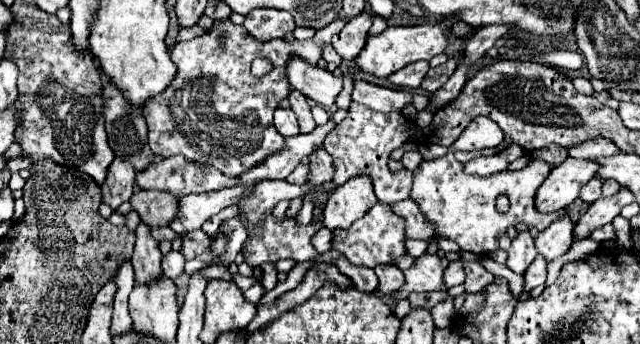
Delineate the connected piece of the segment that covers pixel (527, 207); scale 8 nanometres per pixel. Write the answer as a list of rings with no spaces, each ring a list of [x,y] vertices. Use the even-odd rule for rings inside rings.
[[[451,147],[445,157],[423,161],[413,171],[411,199],[419,205],[425,219],[433,223],[435,235],[455,241],[461,247],[461,251],[469,251],[477,257],[481,255],[489,257],[499,247],[497,235],[505,233],[507,227],[525,223],[529,227],[535,227],[537,231],[543,231],[553,219],[567,215],[567,211],[545,215],[545,213],[539,213],[533,205],[537,187],[547,179],[551,171],[551,167],[545,161],[531,159],[525,169],[501,171],[501,173],[495,173],[493,177],[477,177],[477,175],[467,175],[453,153],[455,149]],[[499,195],[505,195],[511,203],[507,213],[499,213],[495,209],[495,199]]]

